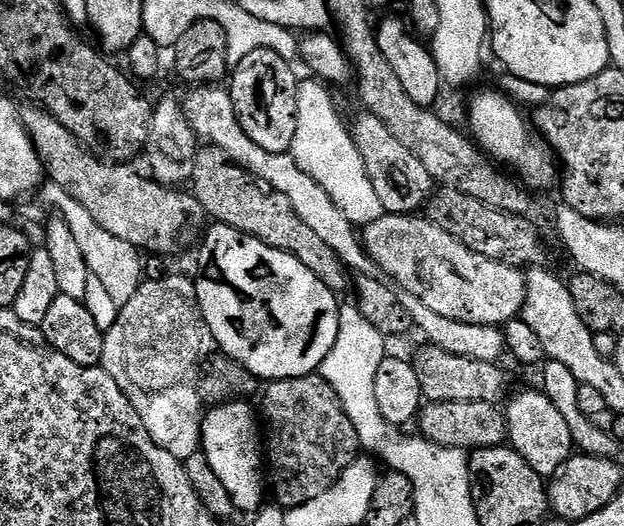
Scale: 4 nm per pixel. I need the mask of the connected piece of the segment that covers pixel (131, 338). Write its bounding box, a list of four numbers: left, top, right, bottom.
[102,272,216,460]

